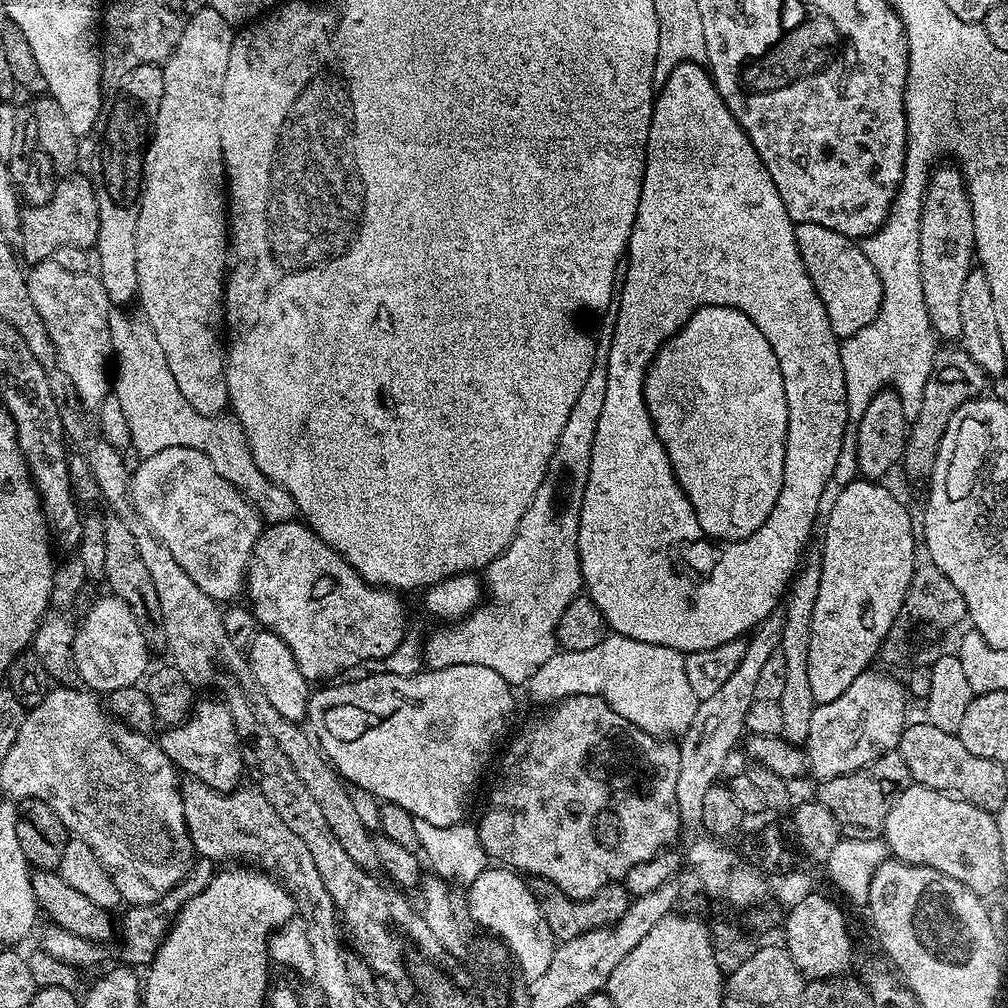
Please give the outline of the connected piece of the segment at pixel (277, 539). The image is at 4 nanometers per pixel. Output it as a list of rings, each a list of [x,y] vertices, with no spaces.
[[[294,519],[290,522],[282,522],[281,524],[270,524],[261,531],[258,542],[252,551],[252,561],[248,564],[246,596],[252,599],[250,609],[256,617],[257,625],[259,625],[261,629],[278,634],[278,636],[290,646],[290,652],[294,654],[294,658],[298,662],[302,674],[310,682],[328,682],[333,678],[339,677],[336,676],[339,672],[348,672],[351,668],[358,667],[360,663],[361,666],[370,660],[386,658],[403,642],[406,633],[409,631],[408,616],[404,613],[404,604],[396,597],[399,595],[397,595],[393,589],[367,584],[363,578],[356,573],[354,566],[350,566],[350,562],[346,562],[346,558],[342,558],[333,548],[326,546],[326,542],[322,542],[322,538],[318,538],[316,531],[309,528],[307,524],[301,522],[299,519]]]

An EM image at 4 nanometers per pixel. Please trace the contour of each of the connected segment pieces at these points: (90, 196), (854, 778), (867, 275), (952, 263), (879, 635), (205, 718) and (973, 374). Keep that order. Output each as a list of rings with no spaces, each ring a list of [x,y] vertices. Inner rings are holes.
[[[64,178],[57,183],[54,198],[46,206],[28,206],[20,213],[19,251],[29,265],[55,257],[62,246],[91,249],[98,238],[98,198],[91,179]]]
[[[893,750],[874,758],[866,766],[854,770],[850,774],[835,776],[817,783],[815,799],[830,814],[834,814],[834,822],[838,822],[841,837],[850,840],[875,840],[883,837],[886,814],[890,814],[890,806],[913,784],[910,769],[898,750]]]
[[[818,222],[796,225],[796,245],[836,337],[853,336],[862,326],[870,326],[882,306],[882,282],[863,247],[853,237],[838,234],[830,226],[818,226]]]
[[[937,166],[928,177],[918,238],[922,298],[926,302],[926,314],[930,314],[932,328],[944,342],[960,340],[962,286],[974,269],[974,261],[977,259],[974,214],[968,197],[968,185],[964,183],[964,175],[960,173],[959,167],[951,167]]]
[[[854,478],[843,485],[831,501],[820,558],[822,582],[818,586],[818,602],[814,602],[810,634],[810,690],[814,690],[817,704],[834,702],[834,698],[838,698],[858,674],[869,671],[871,664],[868,663],[877,659],[888,631],[900,619],[900,608],[918,563],[918,536],[912,533],[912,516],[907,506],[884,486],[875,480]]]
[[[220,700],[195,701],[192,713],[183,724],[168,726],[158,736],[160,748],[185,777],[206,782],[219,792],[235,792],[241,787],[240,775],[246,772],[240,739],[227,703]]]
[[[937,347],[936,357],[930,366],[930,378],[926,378],[926,386],[922,390],[920,409],[914,413],[914,419],[908,429],[908,441],[904,447],[902,469],[904,468],[905,474],[910,479],[927,481],[931,477],[932,467],[936,464],[942,445],[949,435],[950,425],[953,423],[958,406],[962,406],[967,400],[977,399],[987,389],[984,387],[988,383],[990,383],[989,377],[970,358],[970,354],[964,348]]]

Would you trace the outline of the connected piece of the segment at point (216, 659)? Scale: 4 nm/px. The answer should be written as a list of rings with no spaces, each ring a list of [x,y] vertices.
[[[133,523],[131,530],[136,535],[138,554],[142,554],[142,562],[146,562],[154,578],[154,590],[158,590],[158,606],[162,606],[160,622],[164,625],[164,643],[166,652],[172,655],[171,663],[194,686],[210,683],[219,664],[225,664],[236,676],[247,677],[245,653],[234,647],[227,637],[221,605],[198,590],[194,578],[174,562],[174,554],[170,554],[170,550],[166,550],[163,542],[143,523]]]

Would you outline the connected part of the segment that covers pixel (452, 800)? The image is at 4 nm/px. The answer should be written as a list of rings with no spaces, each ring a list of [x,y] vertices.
[[[446,666],[445,668],[428,668],[416,672],[412,676],[402,674],[376,673],[365,674],[361,680],[348,680],[345,684],[332,682],[327,686],[311,693],[308,698],[307,719],[316,723],[315,739],[318,741],[320,751],[327,756],[336,771],[344,777],[349,785],[369,791],[380,802],[402,806],[417,820],[431,822],[434,826],[454,826],[465,819],[464,811],[468,808],[468,795],[476,788],[480,775],[484,772],[500,738],[503,736],[514,710],[513,687],[506,682],[500,674],[486,666]]]

